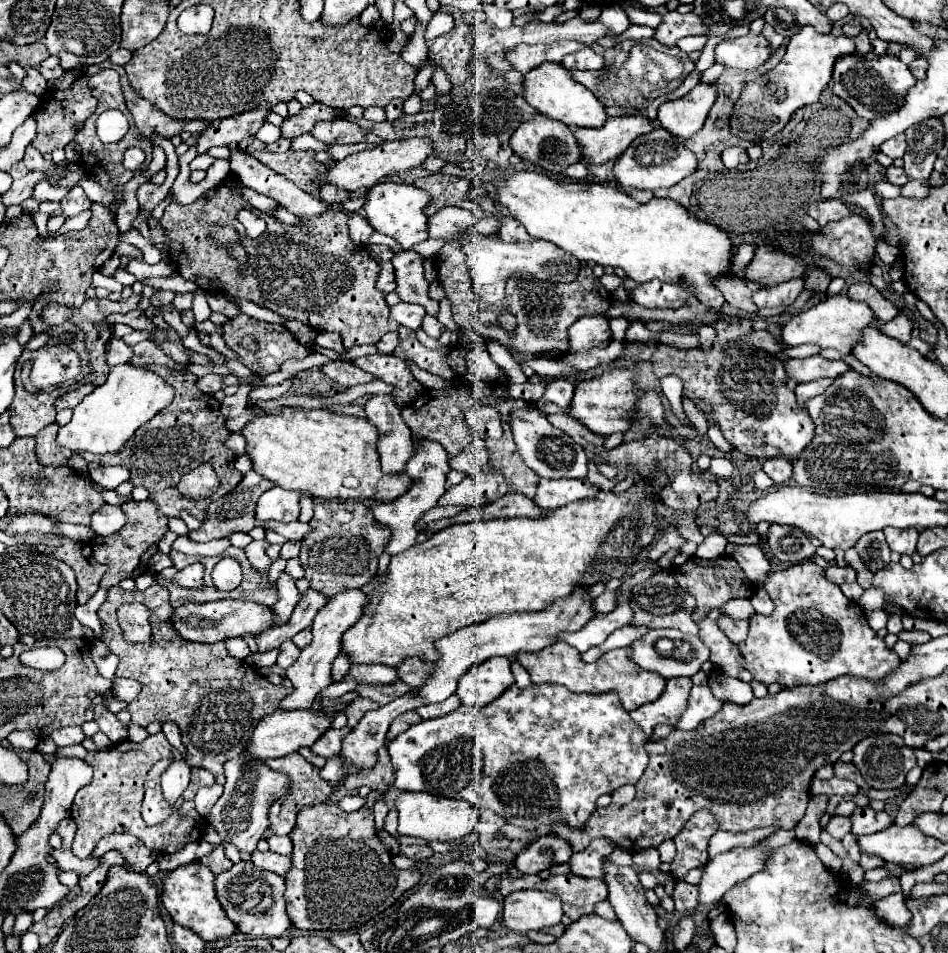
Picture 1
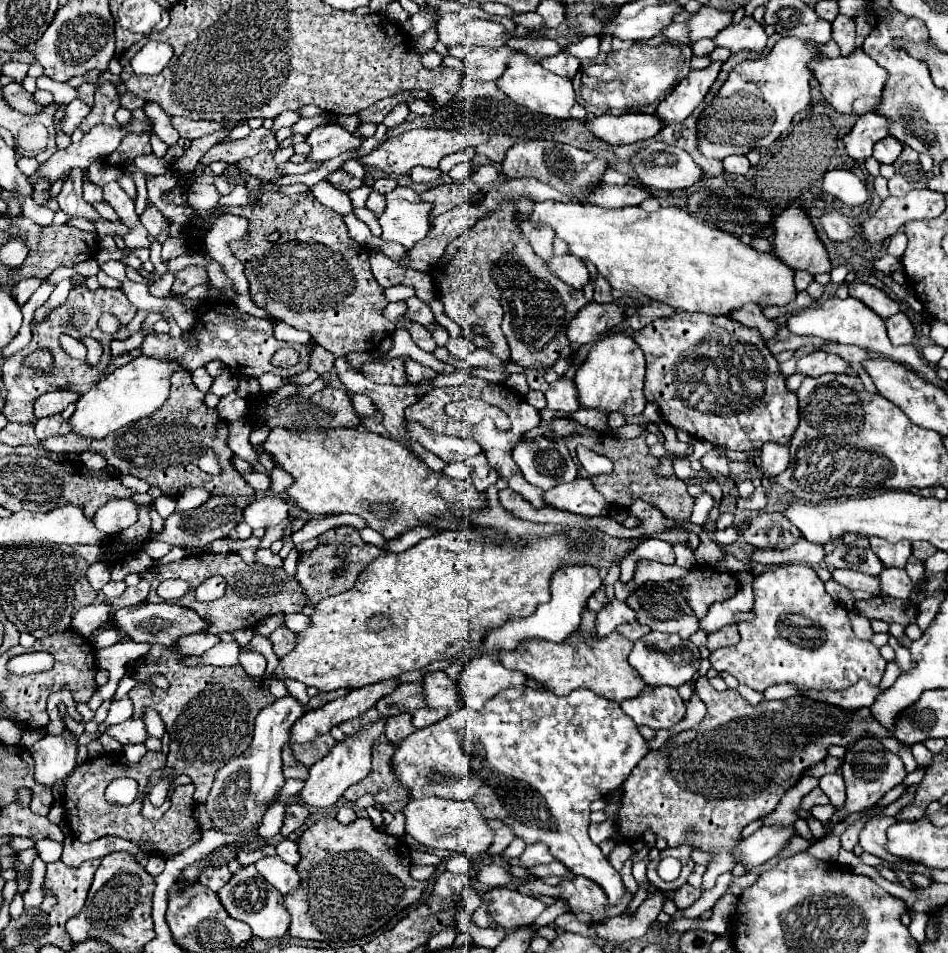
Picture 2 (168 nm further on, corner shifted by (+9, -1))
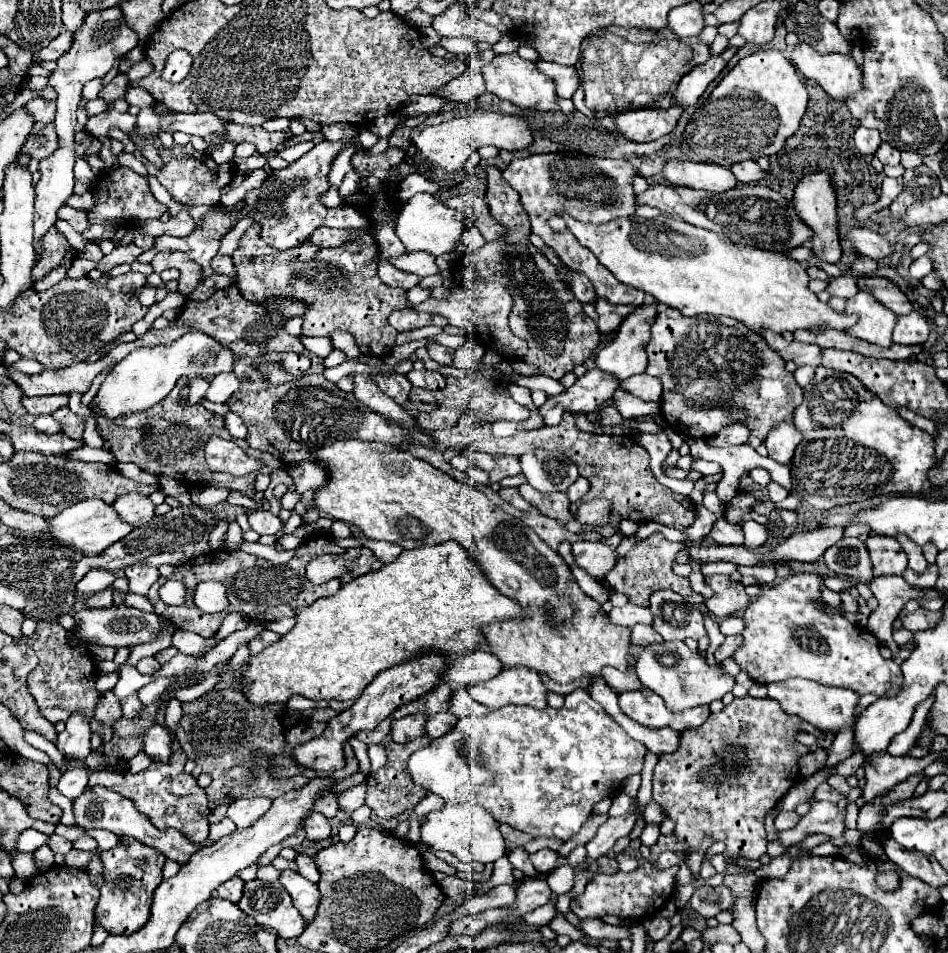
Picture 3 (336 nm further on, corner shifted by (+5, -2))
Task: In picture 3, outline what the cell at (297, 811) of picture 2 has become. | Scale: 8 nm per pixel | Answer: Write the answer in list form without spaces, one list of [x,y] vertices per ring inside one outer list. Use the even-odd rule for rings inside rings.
[[[311,813],[305,819],[305,833],[307,833],[307,841],[321,841],[331,835],[331,825],[327,817],[323,817],[321,813]]]

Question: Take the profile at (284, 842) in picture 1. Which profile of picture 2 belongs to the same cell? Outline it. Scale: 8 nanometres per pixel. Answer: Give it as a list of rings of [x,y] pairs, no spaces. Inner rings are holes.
[[[289,838],[281,840],[281,842],[275,846],[275,852],[277,852],[277,856],[283,858],[287,864],[297,866],[297,862],[299,862],[299,852],[297,852],[297,844],[295,844],[293,840],[289,840]]]

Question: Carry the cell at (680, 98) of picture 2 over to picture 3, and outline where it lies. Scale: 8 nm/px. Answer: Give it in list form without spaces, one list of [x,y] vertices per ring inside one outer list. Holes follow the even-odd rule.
[[[735,47],[725,49],[717,57],[709,57],[703,65],[697,65],[693,71],[689,71],[681,81],[675,91],[675,101],[683,107],[689,107],[697,103],[697,99],[703,95],[707,85],[723,71],[723,67],[729,63],[729,59],[737,53]]]

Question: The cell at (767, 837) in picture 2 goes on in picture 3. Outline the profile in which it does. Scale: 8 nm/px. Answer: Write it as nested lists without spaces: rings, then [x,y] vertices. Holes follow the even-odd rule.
[[[813,801],[811,809],[805,817],[801,817],[799,825],[789,831],[779,831],[779,839],[783,845],[791,847],[801,843],[807,835],[821,833],[827,837],[841,837],[845,833],[845,815],[839,811],[835,803],[829,801]]]

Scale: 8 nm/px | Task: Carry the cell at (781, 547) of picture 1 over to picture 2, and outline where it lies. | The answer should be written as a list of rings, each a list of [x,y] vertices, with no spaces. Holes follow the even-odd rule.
[[[779,512],[759,514],[751,520],[749,528],[741,532],[741,538],[755,548],[775,548],[785,550],[793,542],[801,540],[801,532]]]

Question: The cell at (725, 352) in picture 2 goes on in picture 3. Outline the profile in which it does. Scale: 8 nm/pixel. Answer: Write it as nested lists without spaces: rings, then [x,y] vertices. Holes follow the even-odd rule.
[[[667,307],[651,327],[647,355],[647,375],[663,383],[661,415],[681,437],[715,437],[731,423],[729,411],[741,407],[749,411],[749,419],[743,423],[751,429],[751,435],[765,439],[771,427],[791,419],[801,403],[803,391],[793,373],[785,369],[785,359],[761,335],[729,317],[685,317],[681,311]]]

